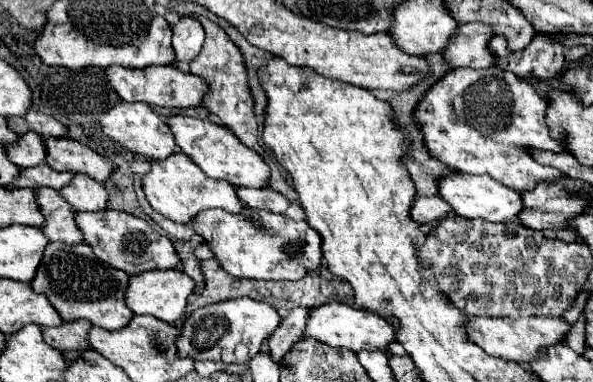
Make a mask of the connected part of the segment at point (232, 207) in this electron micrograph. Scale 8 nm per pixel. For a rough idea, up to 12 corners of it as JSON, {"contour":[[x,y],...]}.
{"contour":[[183,153],[151,165],[143,191],[167,219],[241,213],[231,183],[207,179]]}

